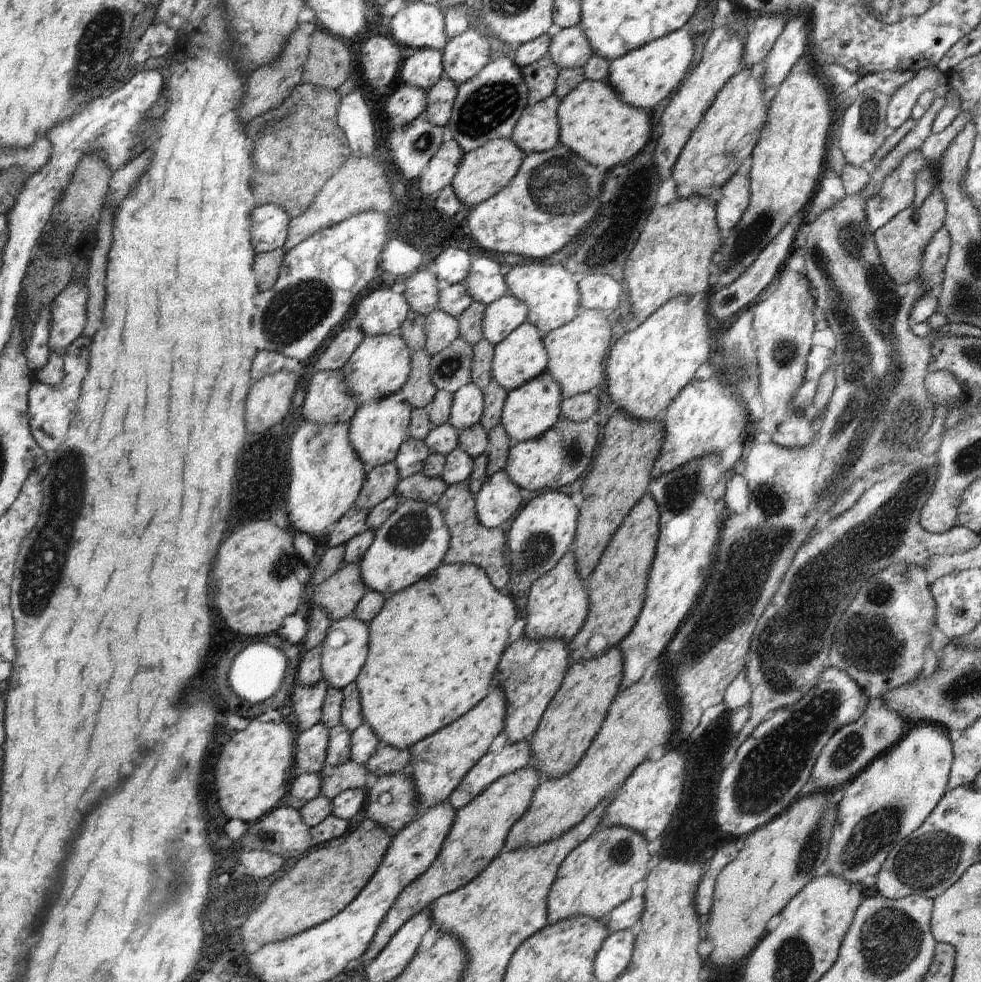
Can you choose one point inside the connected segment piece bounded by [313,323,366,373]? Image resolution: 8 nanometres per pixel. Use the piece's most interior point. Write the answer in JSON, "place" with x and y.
{"place":[337,353]}

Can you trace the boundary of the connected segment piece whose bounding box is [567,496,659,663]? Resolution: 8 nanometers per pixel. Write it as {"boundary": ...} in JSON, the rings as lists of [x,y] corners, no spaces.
{"boundary":[[[642,497],[636,506],[624,517],[622,524],[613,534],[610,542],[602,553],[599,563],[595,566],[594,572],[586,579],[585,589],[589,596],[589,611],[586,620],[583,622],[578,634],[567,644],[570,662],[579,663],[581,660],[589,661],[598,656],[598,653],[591,653],[588,644],[590,638],[602,636],[606,640],[606,646],[600,651],[600,655],[607,653],[610,649],[618,646],[618,643],[634,628],[638,615],[641,613],[648,575],[655,557],[659,533],[659,512],[656,501],[651,498]]]}

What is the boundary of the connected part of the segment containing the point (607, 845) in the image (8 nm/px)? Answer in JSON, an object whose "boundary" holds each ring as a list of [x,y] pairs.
{"boundary":[[[608,827],[596,832],[583,843],[574,847],[570,854],[558,867],[556,880],[552,883],[547,896],[547,921],[550,925],[577,917],[590,917],[603,921],[607,914],[632,897],[632,886],[648,876],[648,860],[650,860],[648,842],[640,834],[629,827]]]}

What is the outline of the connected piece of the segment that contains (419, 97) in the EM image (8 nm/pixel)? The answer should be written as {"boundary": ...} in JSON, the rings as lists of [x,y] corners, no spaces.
{"boundary":[[[400,83],[386,104],[390,128],[406,126],[425,112],[427,91]]]}

